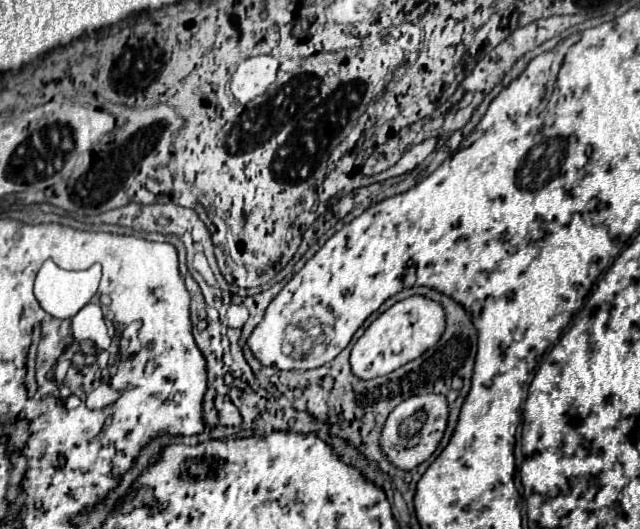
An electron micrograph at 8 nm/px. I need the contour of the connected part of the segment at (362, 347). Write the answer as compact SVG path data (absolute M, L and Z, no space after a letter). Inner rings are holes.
M421 295L407 297L395 303L391 309L387 309L383 315L379 315L357 339L351 351L351 369L359 379L373 379L379 375L387 375L423 355L429 347L433 347L441 339L443 331L445 331L445 311L437 301Z

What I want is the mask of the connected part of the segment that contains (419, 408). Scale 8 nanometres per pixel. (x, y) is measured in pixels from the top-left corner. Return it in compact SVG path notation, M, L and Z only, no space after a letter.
M441 393L409 397L409 399L401 401L387 417L383 433L381 433L381 447L395 467L409 471L409 469L421 465L423 461L427 461L435 453L435 449L445 433L447 421L449 421L447 397L443 397Z

